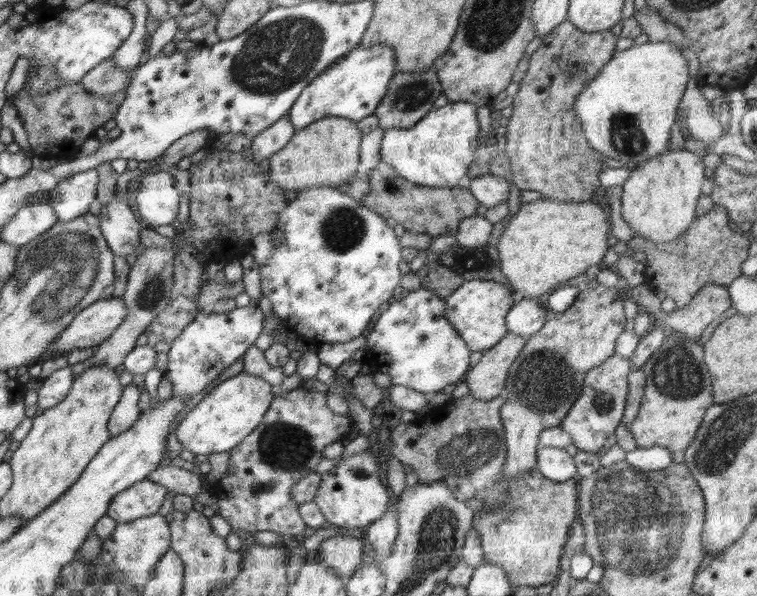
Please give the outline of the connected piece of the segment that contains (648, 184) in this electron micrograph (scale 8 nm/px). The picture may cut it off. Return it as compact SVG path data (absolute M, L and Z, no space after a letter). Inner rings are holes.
M672 148L658 154L657 157L638 165L630 171L628 180L622 185L621 214L629 224L630 230L635 230L640 236L654 243L663 243L680 236L696 218L695 208L698 199L703 196L702 183L705 180L703 154L692 153L688 149Z

